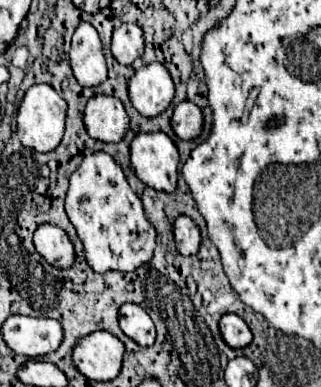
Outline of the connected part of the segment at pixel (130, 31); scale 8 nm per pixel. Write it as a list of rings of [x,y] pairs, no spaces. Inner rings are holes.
[[[122,23],[112,33],[112,55],[118,63],[132,65],[144,53],[144,37],[136,23]]]

